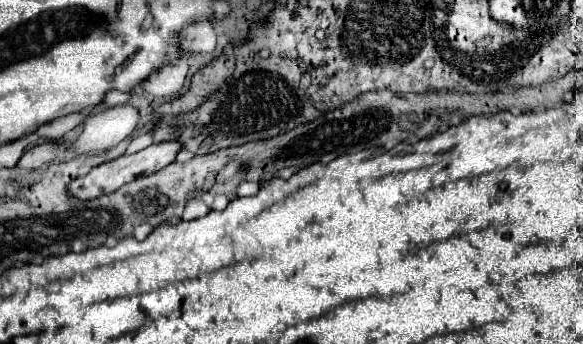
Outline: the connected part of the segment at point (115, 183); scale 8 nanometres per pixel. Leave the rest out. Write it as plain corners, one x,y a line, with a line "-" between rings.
159,142
159,144
151,144
149,148
145,148
145,150
137,152
137,154
123,154
123,156
119,156
115,160
109,160
105,164
95,166
87,176
71,180
69,186
67,186
67,194
73,194
75,198
79,198
83,202
95,200
95,198
105,196
105,194
111,194
111,192
119,190
123,184
129,184
129,182
133,182
137,178
143,178
147,174
153,174
153,172
165,168
167,164
171,164
175,160
179,150
181,150
179,144
175,144
175,142

